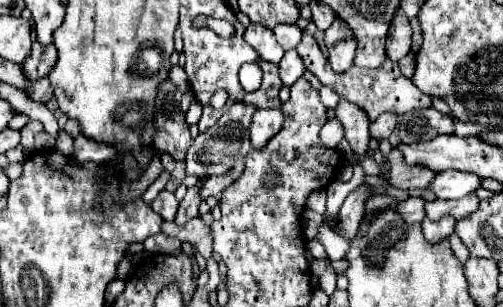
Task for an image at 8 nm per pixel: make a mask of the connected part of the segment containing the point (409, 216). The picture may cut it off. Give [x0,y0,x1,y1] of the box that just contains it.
[394,197,426,223]

